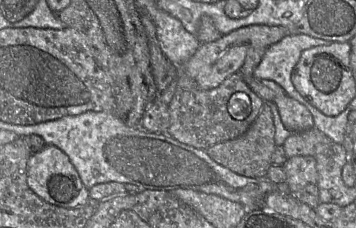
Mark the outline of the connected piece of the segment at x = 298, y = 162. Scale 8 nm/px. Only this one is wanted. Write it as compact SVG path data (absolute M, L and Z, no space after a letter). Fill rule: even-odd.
M296 155L287 158L282 167L286 174L285 183L292 194L300 192L308 184L318 182L316 159L313 156Z

